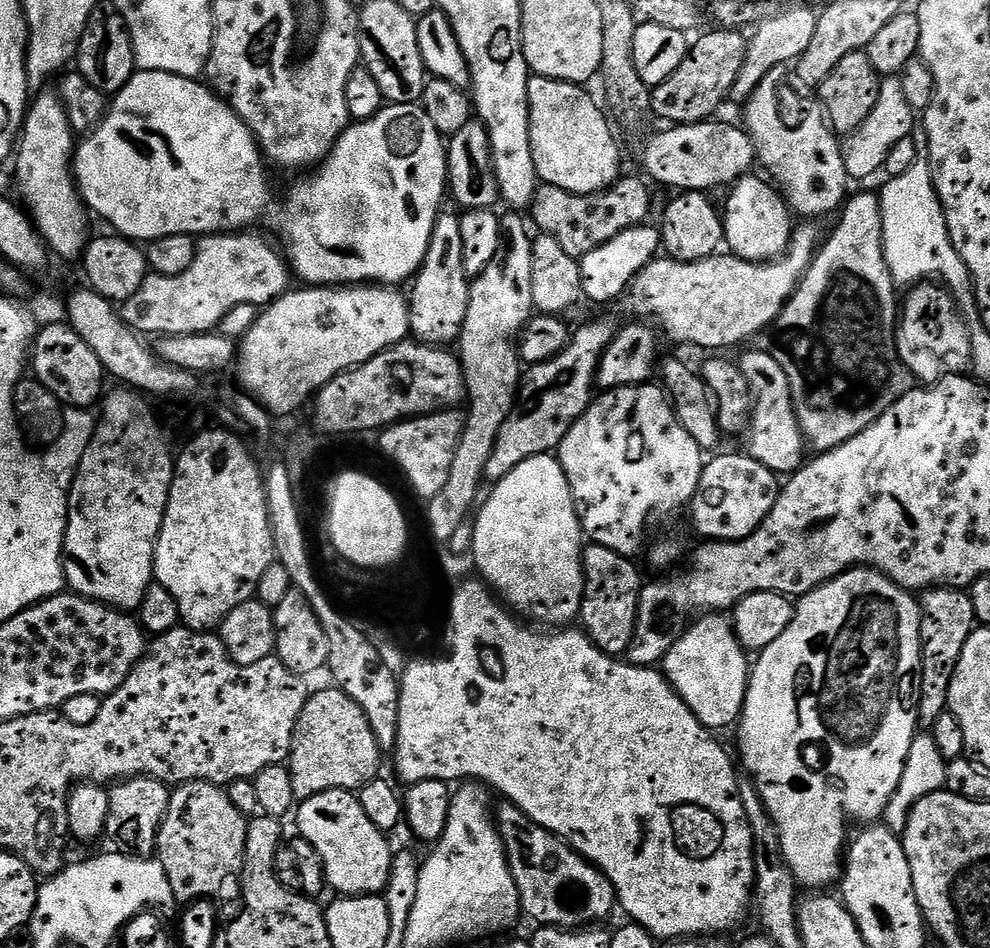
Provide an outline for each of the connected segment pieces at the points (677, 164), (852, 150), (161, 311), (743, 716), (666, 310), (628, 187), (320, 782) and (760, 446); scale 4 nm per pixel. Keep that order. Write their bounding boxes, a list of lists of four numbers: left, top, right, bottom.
[[644,124,756,192],[841,76,916,180],[123,234,290,336],[738,567,920,890],[626,223,822,348],[530,174,652,258],[286,686,382,802],[738,350,806,474]]

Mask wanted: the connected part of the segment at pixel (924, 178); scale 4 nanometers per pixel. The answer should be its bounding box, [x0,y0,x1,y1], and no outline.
[878,159,974,309]

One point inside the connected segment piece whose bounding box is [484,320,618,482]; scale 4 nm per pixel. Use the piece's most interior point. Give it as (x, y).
(553, 394)

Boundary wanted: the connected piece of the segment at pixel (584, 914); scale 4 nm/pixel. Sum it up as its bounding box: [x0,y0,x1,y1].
[494,802,617,930]

